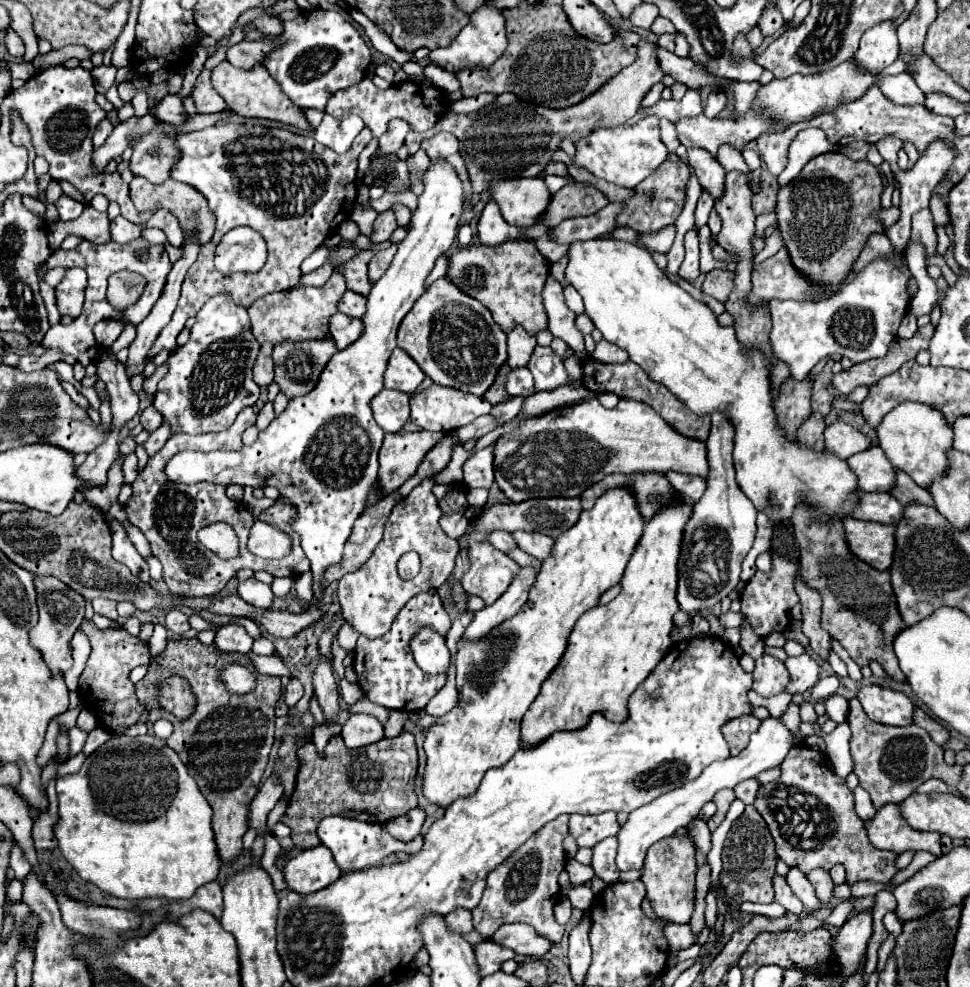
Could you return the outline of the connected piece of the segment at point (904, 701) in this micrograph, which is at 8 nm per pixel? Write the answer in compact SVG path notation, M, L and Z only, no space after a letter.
M878 685L862 687L858 693L858 701L862 703L866 715L882 725L912 725L914 715L914 703L898 691L882 689Z

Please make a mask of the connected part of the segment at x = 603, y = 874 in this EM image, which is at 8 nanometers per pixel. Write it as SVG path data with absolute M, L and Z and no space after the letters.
M608 837L604 841L600 841L594 849L592 849L592 863L590 867L594 869L594 873L608 885L618 881L618 871L614 865L614 857L616 857L616 837Z

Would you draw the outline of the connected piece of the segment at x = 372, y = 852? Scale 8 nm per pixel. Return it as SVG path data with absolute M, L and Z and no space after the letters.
M340 815L324 817L320 821L320 825L318 825L318 837L332 851L336 863L340 865L340 869L344 873L360 871L360 869L366 869L366 867L374 867L384 857L388 857L388 855L392 855L396 851L404 851L404 853L412 855L412 853L418 853L420 847L422 847L422 835L416 835L416 839L404 843L400 839L394 839L390 833L386 833L382 825L366 823L366 821L356 821L356 819L340 817Z

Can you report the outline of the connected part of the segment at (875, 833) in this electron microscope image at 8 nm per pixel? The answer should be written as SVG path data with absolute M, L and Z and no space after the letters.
M884 805L876 811L876 817L868 823L868 837L874 847L892 851L896 855L904 851L930 851L932 855L940 857L940 835L938 833L924 833L912 829L898 805Z

